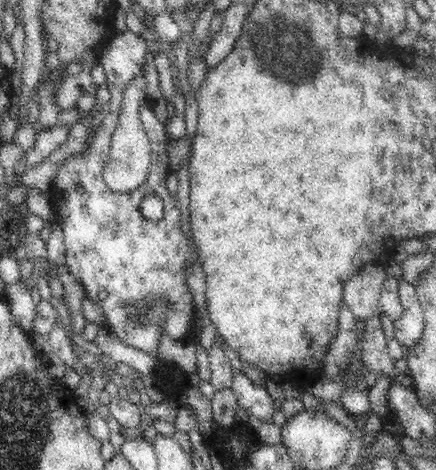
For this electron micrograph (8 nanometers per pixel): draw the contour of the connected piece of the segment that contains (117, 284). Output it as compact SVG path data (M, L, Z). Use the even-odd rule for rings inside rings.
M128 29L98 52L98 62L104 67L105 83L111 94L104 121L96 134L92 152L82 152L60 166L52 181L50 203L64 231L66 253L63 260L70 274L83 287L84 294L102 308L108 319L108 328L118 336L118 340L130 348L155 356L163 337L178 341L190 336L198 314L192 290L187 284L188 276L181 270L190 262L188 239L181 230L178 201L166 189L166 177L170 172L167 124L156 118L148 98L139 110L139 118L151 144L151 165L145 181L134 190L119 193L108 187L104 180L104 166L111 149L112 135L118 126L124 91L142 74L147 54L145 38ZM146 196L158 196L164 202L163 216L156 222L142 214L142 200ZM158 300L163 300L167 309L163 318L154 320L150 318L149 311ZM136 320L142 320L140 329Z

